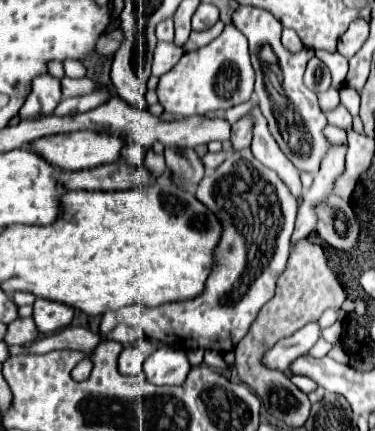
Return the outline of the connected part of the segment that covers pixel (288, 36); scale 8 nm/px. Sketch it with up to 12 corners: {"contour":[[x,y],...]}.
{"contour":[[290,29],[282,33],[282,45],[294,53],[302,49],[300,37]]}

